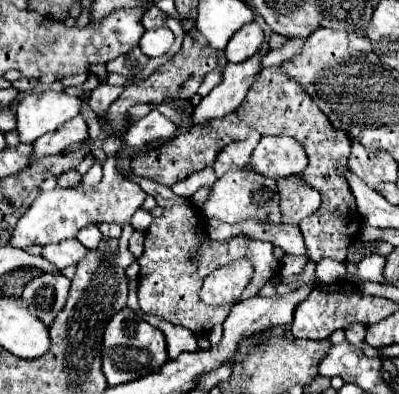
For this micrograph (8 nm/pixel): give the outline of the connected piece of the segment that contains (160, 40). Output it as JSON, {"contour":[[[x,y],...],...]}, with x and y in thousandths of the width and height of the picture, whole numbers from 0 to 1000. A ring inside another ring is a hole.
{"contour":[[[396,69],[396,74],[371,74],[356,99],[351,99],[351,124],[371,145],[396,145],[411,140],[436,109],[436,84],[421,69]]]}

